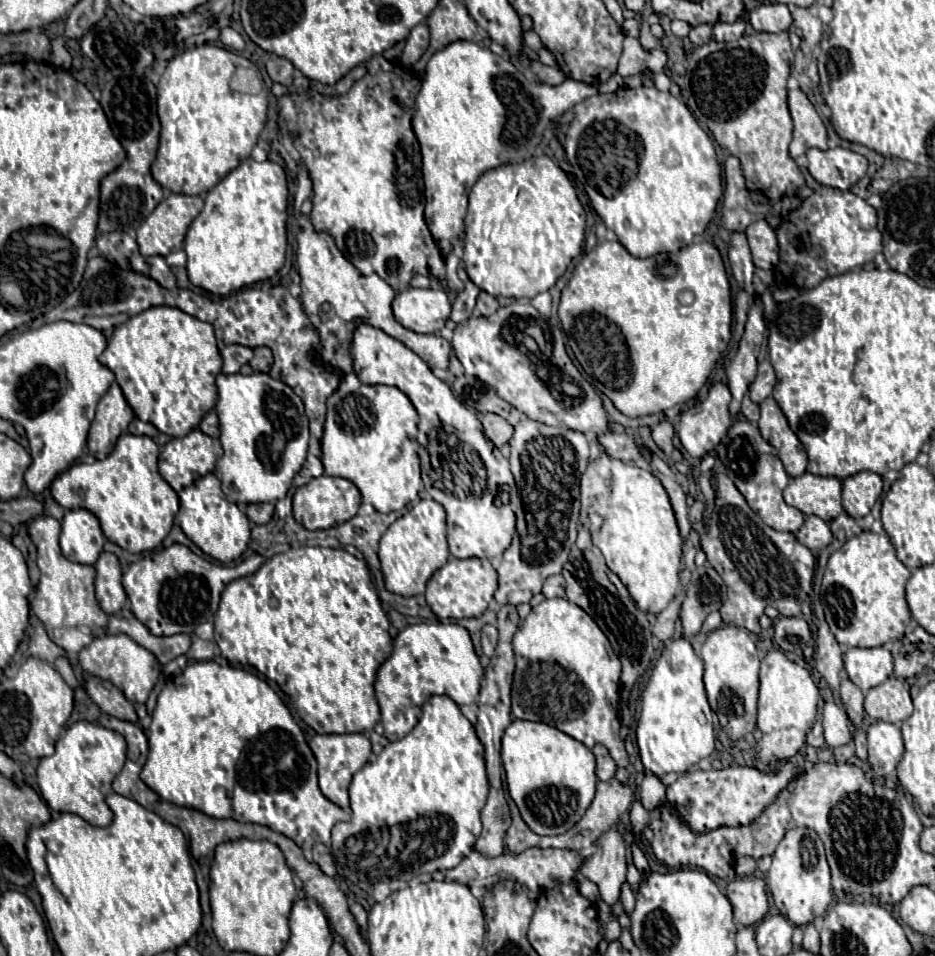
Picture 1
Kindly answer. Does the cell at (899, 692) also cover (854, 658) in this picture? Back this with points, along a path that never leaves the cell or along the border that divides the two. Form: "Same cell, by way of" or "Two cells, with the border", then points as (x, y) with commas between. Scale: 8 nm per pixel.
Two cells, with the border (864, 692), (867, 692), (869, 689), (872, 689), (873, 687), (877, 687), (877, 685), (881, 685), (881, 683), (884, 683), (892, 674), (894, 674)

